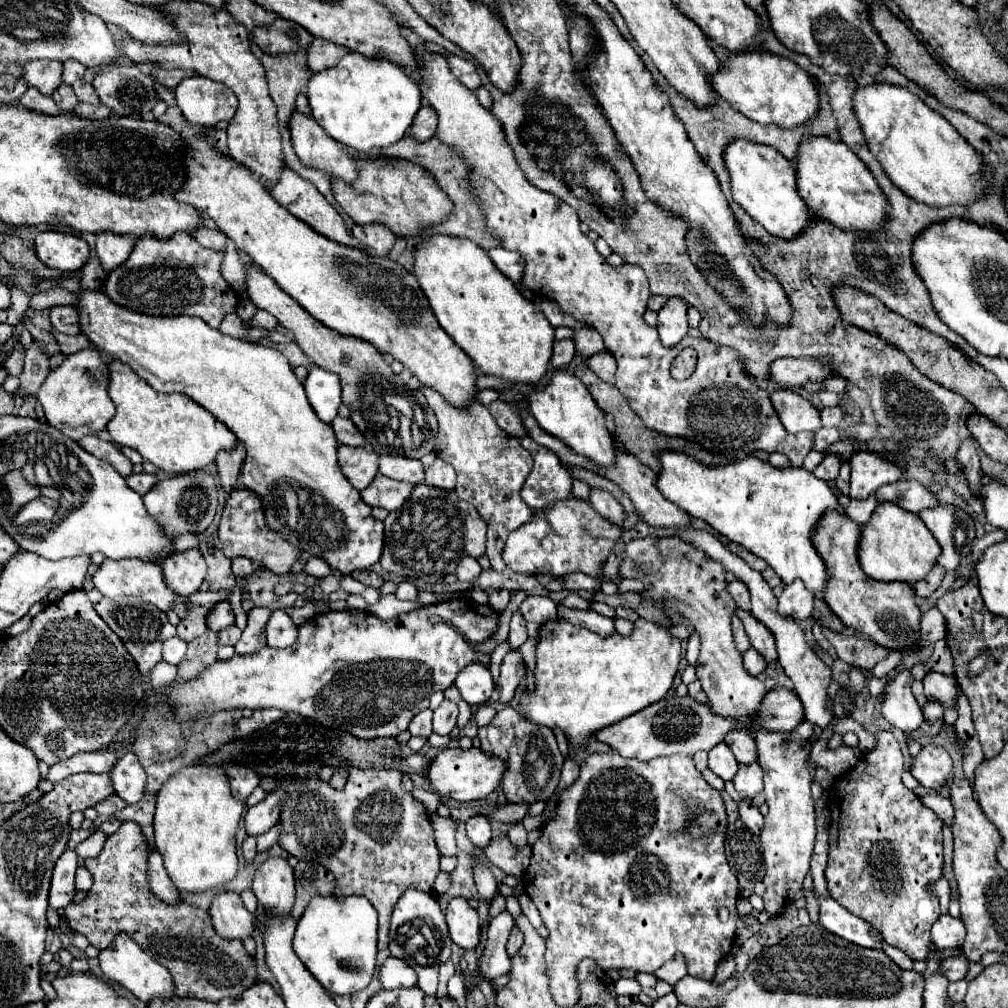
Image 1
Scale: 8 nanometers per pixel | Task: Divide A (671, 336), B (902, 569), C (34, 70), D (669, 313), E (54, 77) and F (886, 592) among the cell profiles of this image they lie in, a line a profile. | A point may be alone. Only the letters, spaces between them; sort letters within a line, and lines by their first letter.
A D
B
C E
F

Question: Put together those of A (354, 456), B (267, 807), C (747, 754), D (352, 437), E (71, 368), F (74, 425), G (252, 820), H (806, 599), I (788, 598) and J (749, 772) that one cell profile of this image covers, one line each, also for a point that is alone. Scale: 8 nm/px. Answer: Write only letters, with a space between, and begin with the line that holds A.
A
B G
C
D
E F
H I
J

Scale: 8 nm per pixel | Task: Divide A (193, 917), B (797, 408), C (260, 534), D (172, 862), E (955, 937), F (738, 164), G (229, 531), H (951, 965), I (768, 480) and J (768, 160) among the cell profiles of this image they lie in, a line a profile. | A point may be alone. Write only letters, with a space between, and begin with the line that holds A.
A
B
C G
D
E
F J
H
I

